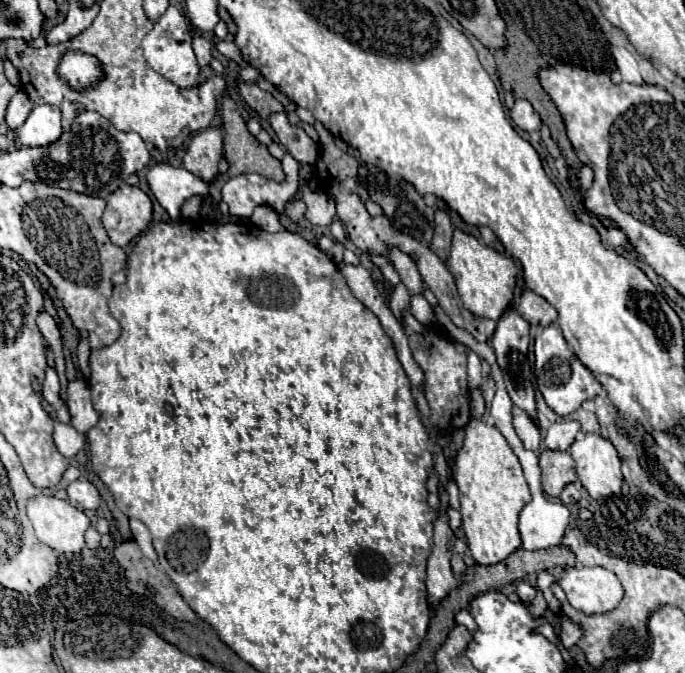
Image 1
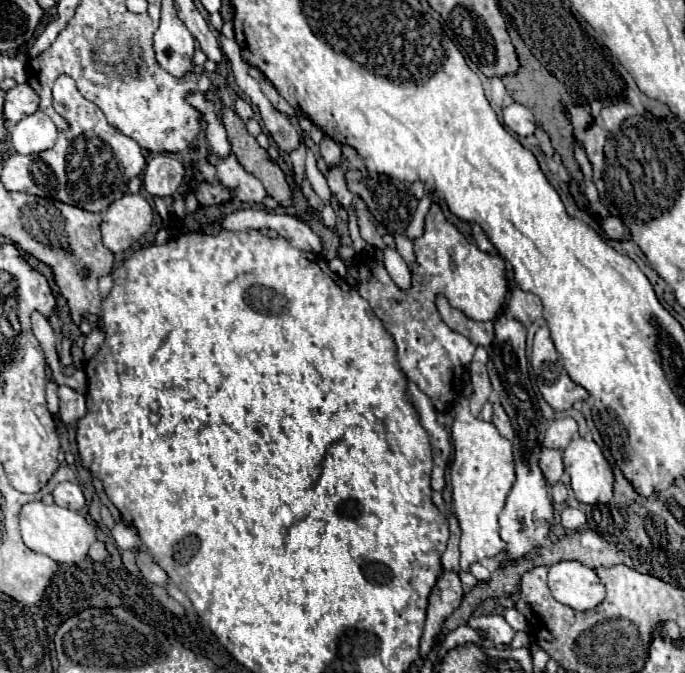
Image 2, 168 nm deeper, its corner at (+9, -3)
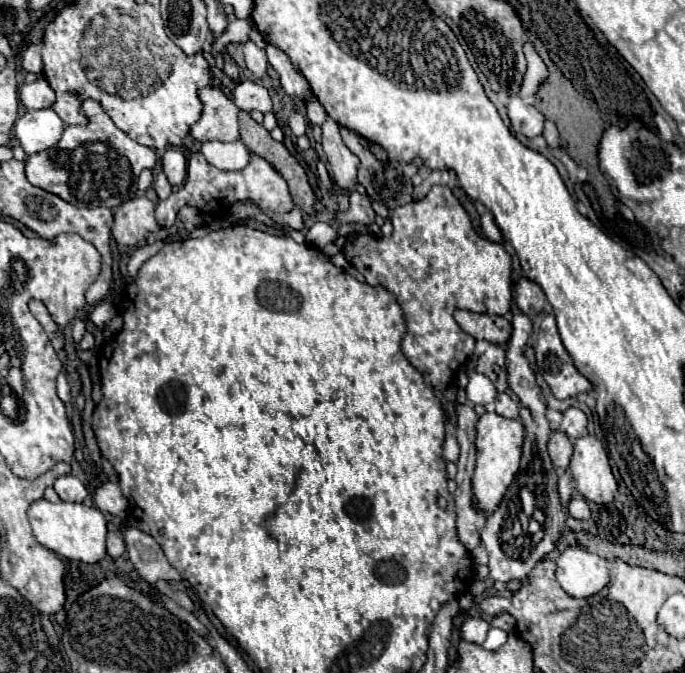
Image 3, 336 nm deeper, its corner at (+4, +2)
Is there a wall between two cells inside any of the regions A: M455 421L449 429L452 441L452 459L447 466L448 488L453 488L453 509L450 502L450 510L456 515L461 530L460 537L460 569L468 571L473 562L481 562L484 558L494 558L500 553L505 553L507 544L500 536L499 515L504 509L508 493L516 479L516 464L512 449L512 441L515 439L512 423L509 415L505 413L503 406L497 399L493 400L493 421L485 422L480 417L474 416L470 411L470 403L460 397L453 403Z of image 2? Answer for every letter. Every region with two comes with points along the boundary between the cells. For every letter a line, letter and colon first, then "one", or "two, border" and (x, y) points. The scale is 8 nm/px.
A: two, border (492, 423), (506, 439), (511, 441)

